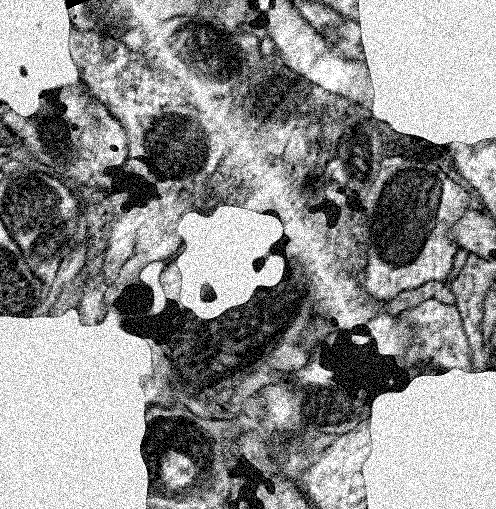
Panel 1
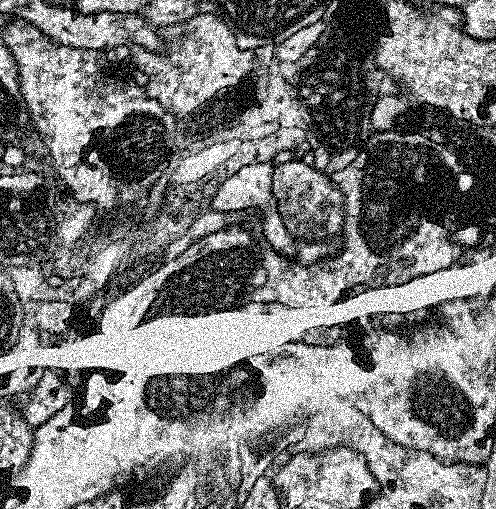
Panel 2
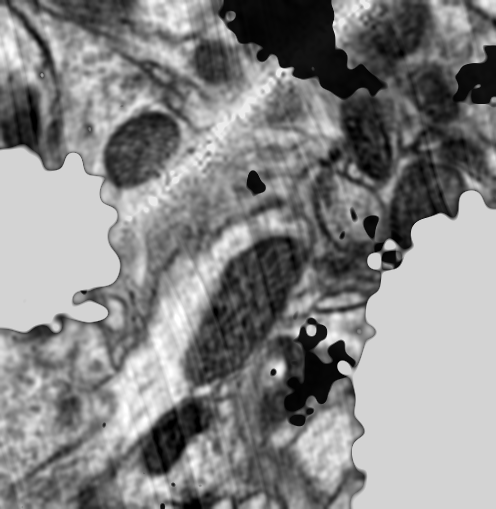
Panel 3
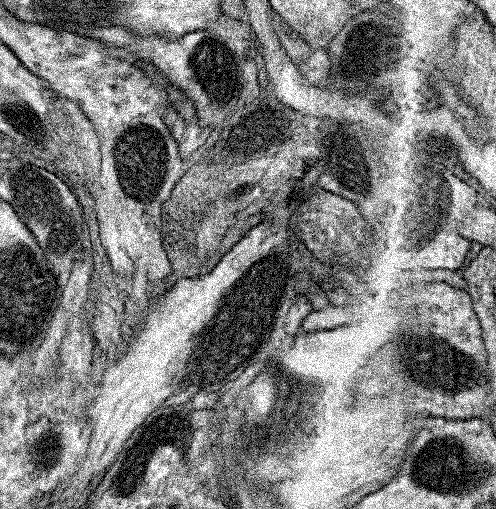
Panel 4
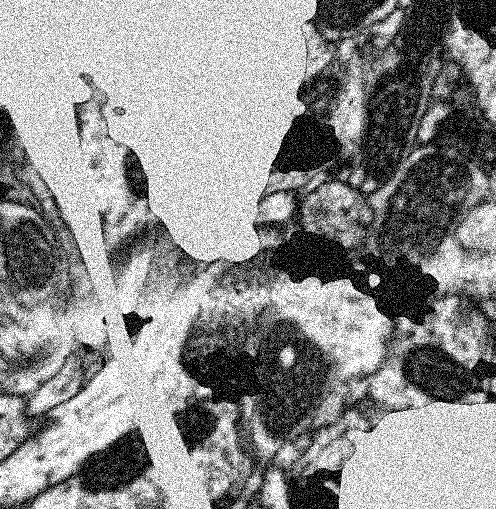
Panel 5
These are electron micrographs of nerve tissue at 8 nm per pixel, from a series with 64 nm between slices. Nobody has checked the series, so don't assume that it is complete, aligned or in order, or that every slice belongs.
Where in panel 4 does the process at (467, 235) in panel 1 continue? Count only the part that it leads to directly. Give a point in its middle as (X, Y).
(485, 226)

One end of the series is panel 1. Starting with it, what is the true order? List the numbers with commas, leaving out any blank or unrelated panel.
1, 4, 3, 5, 2

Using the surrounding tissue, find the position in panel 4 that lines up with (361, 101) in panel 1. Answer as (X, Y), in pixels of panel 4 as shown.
(342, 122)

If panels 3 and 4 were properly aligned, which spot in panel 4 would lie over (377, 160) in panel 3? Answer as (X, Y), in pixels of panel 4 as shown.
(353, 174)

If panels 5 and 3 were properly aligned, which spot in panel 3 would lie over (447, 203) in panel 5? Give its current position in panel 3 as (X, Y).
(445, 200)

